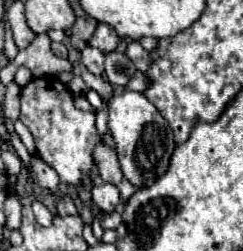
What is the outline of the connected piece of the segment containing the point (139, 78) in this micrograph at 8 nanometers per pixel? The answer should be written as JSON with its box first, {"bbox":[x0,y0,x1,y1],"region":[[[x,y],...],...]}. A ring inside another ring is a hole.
{"bbox":[124,71,148,91],"region":[[[136,71],[136,73],[130,77],[130,81],[126,83],[124,89],[130,89],[130,91],[144,91],[146,85],[148,85],[148,77],[146,77],[142,71]]]}

